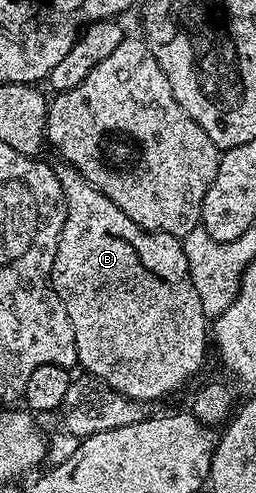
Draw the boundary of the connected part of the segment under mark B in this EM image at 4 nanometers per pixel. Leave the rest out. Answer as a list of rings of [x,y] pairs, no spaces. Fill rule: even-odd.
[[[63,166],[58,169],[61,190],[65,198],[67,213],[61,230],[61,238],[57,242],[57,258],[53,258],[53,270],[51,271],[51,289],[61,298],[61,306],[65,306],[65,314],[69,314],[69,322],[73,326],[73,338],[77,346],[77,364],[86,375],[107,384],[115,392],[127,396],[131,400],[140,402],[152,402],[151,400],[163,400],[171,396],[182,384],[187,384],[199,372],[199,367],[206,358],[206,348],[209,348],[209,317],[203,312],[201,301],[197,296],[193,279],[187,272],[185,250],[183,241],[178,236],[170,236],[164,232],[146,232],[137,222],[133,222],[101,190],[91,185],[75,168]]]

